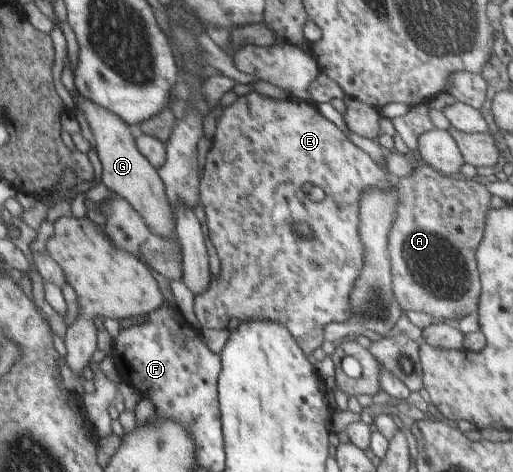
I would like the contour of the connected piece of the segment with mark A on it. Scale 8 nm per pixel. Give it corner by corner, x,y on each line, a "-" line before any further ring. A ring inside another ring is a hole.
418,161
413,173
398,183
400,211
388,233
392,292
405,311
423,311
433,320
461,319
477,309
479,279
475,271
475,247
481,241
489,192
477,178
459,181
441,177

